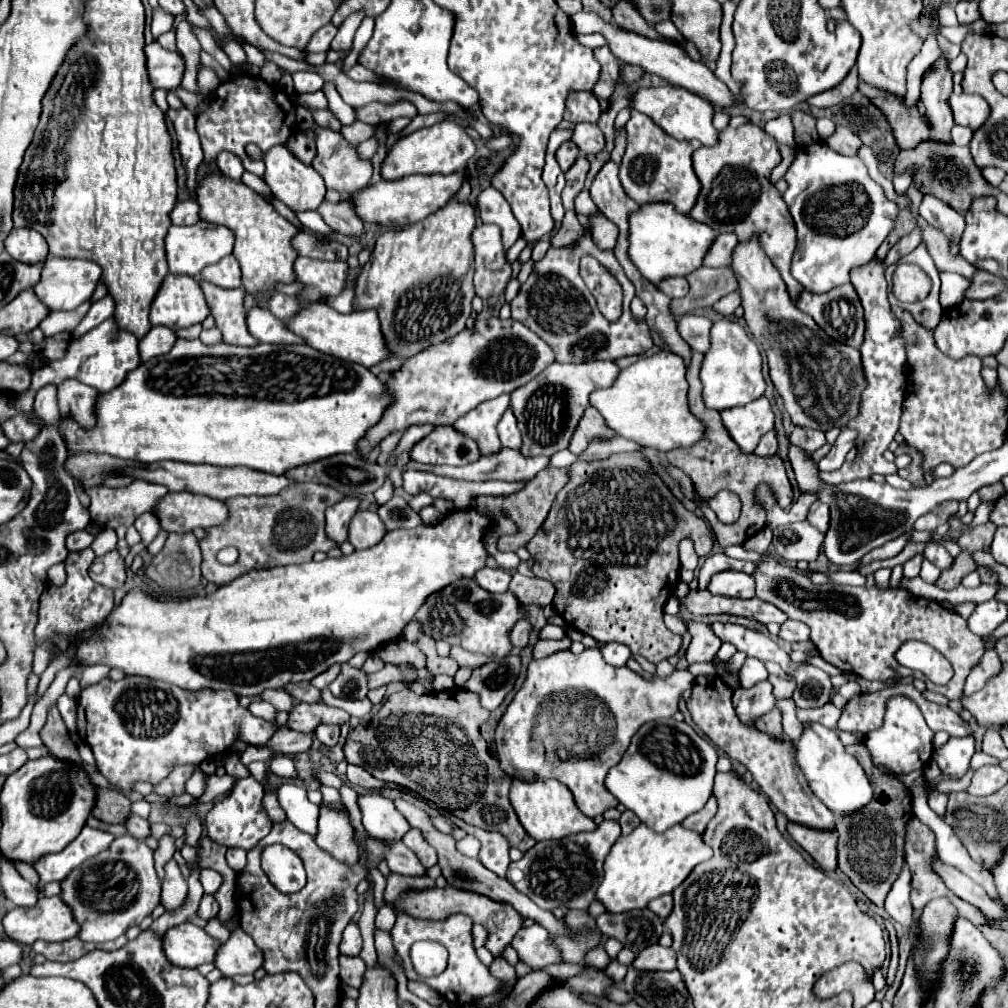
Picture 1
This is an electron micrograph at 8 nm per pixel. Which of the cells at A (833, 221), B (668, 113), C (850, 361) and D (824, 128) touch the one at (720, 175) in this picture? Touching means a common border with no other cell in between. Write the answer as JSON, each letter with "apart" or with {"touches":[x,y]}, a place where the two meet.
{"A":{"touches":[793,254]},"B":{"touches":[714,143]},"C":{"touches":[772,262]},"D":"apart"}

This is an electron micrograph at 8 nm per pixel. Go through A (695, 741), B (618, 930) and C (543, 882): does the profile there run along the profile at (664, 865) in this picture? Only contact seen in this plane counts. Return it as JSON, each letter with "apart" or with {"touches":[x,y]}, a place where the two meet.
{"A":{"touches":[659,832]},"B":{"touches":[625,910]},"C":{"touches":[603,865]}}

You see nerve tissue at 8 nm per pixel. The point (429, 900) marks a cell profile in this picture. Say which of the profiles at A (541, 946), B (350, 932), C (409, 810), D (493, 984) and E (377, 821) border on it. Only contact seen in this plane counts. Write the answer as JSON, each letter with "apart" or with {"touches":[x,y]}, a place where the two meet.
{"A":{"touches":[515,934]},"B":"apart","C":{"touches":[490,898]},"D":{"touches":[435,918]},"E":"apart"}

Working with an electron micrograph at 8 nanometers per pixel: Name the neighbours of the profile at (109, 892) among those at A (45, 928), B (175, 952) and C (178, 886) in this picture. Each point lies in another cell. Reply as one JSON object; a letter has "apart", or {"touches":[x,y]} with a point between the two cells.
{"A":{"touches":[72,914]},"B":"apart","C":{"touches":[161,890]}}

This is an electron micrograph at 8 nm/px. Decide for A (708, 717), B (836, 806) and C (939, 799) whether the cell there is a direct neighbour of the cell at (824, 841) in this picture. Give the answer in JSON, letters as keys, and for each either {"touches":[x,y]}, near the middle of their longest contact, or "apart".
{"A":{"touches":[810,826]},"B":"apart","C":"apart"}

